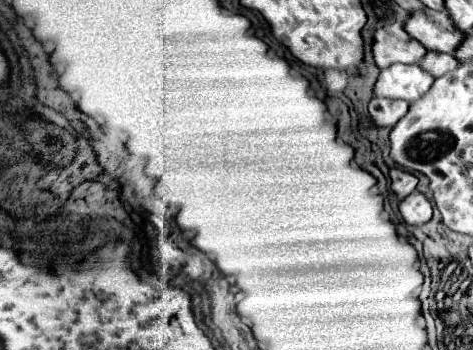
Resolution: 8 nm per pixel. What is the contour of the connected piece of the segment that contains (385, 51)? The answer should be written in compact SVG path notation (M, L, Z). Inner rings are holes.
M403 23L379 27L373 35L373 59L379 69L385 69L393 63L419 63L425 53L425 47L405 33Z

